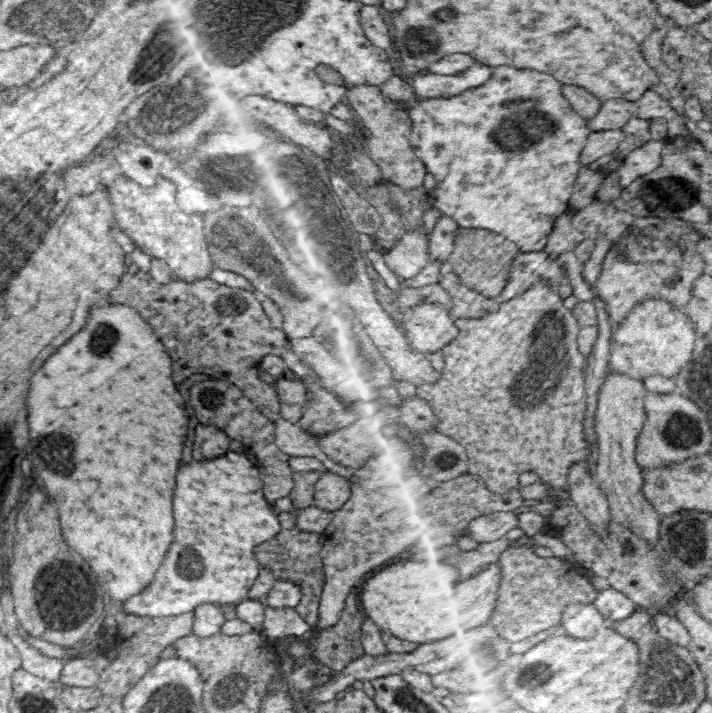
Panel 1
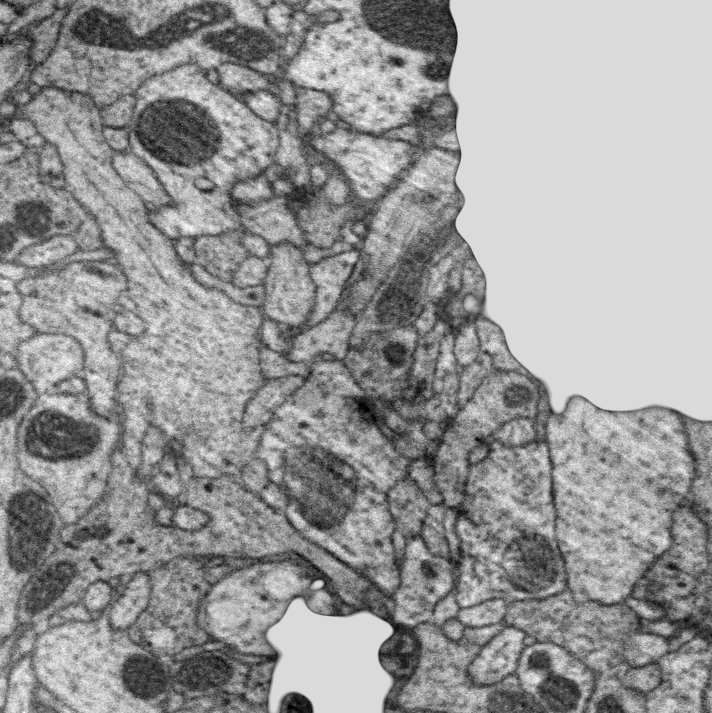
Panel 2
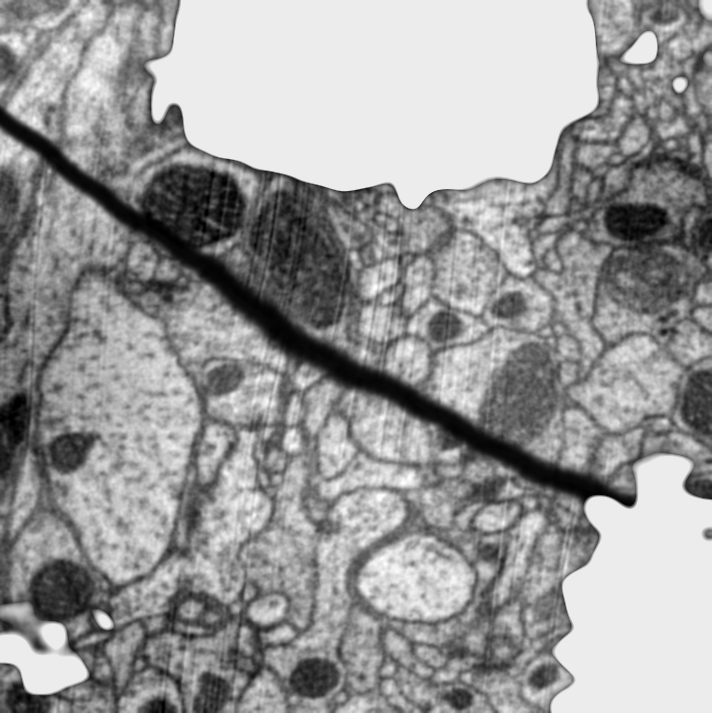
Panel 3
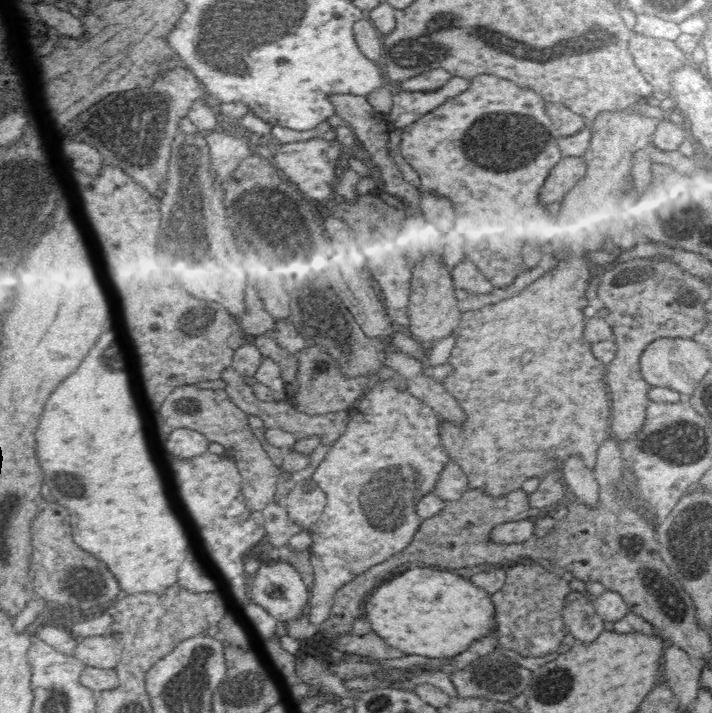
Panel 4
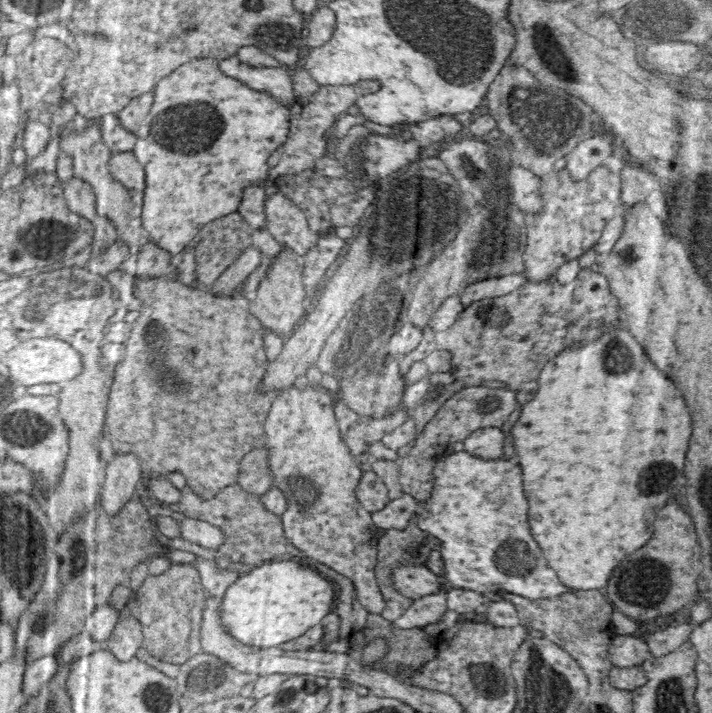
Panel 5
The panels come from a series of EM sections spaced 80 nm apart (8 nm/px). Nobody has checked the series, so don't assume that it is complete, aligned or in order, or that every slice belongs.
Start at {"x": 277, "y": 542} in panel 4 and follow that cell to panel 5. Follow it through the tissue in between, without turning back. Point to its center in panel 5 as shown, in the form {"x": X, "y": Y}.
{"x": 395, "y": 515}

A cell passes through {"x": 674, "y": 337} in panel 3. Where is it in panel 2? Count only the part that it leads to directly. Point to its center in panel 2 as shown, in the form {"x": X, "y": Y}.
{"x": 0, "y": 323}

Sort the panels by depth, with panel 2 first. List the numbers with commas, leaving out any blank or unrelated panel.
2, 4, 5, 1, 3

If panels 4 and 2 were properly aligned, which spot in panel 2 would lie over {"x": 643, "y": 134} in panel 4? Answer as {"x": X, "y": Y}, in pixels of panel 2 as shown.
{"x": 49, "y": 123}

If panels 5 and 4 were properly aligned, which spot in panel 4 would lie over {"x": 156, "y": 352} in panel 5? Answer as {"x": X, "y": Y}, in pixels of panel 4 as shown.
{"x": 556, "y": 358}

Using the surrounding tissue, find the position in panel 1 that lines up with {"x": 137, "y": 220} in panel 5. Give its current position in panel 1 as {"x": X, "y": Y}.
{"x": 577, "y": 199}

